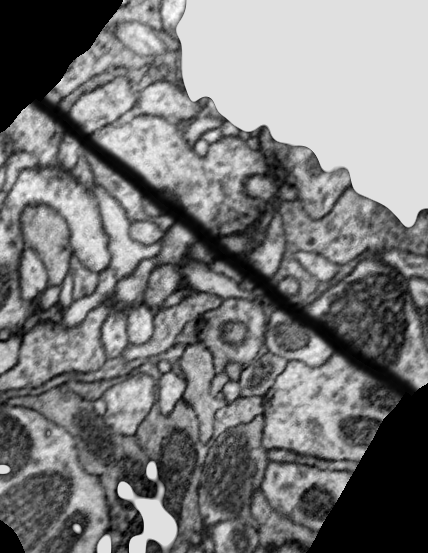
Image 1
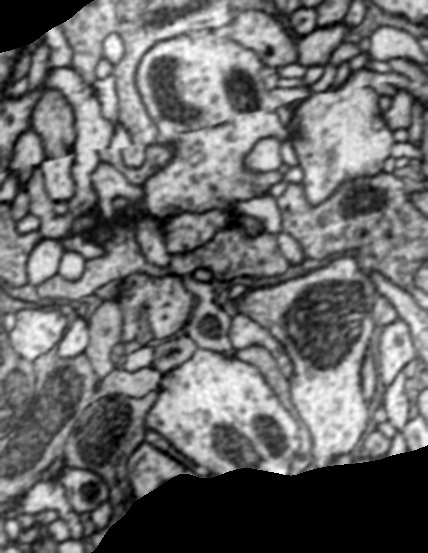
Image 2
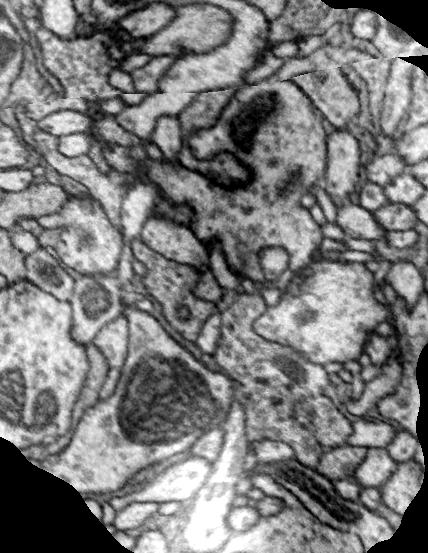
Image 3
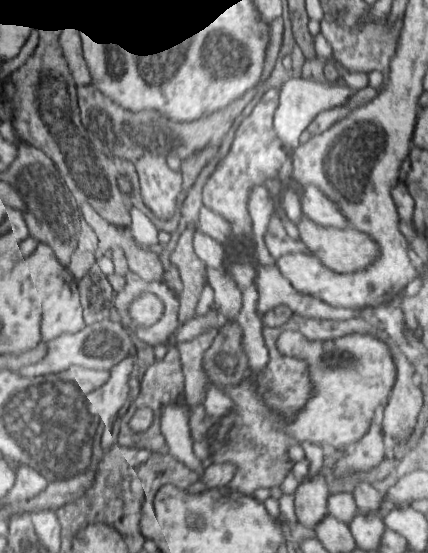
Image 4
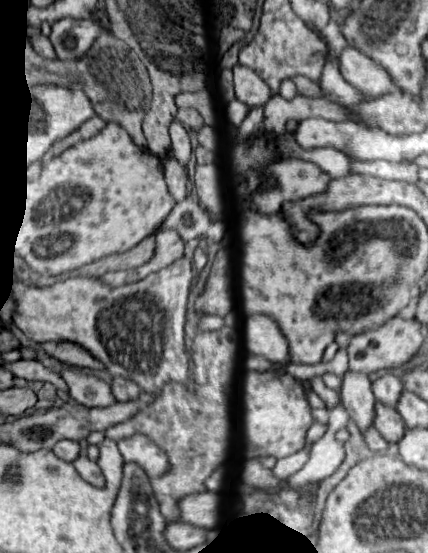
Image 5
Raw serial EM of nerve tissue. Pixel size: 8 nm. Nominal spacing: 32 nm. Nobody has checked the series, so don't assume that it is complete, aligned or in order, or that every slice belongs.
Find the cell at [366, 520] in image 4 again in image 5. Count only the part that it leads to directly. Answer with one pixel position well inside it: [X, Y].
[415, 412]

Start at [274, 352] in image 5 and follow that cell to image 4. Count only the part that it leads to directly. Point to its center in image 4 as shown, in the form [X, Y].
[219, 475]

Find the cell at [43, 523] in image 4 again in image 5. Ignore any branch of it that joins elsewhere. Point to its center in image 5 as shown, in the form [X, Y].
[141, 451]

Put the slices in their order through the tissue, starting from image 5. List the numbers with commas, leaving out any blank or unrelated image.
5, 2, 3, 1, 4

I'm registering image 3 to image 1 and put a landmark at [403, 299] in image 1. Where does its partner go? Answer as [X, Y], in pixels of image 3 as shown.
[193, 431]

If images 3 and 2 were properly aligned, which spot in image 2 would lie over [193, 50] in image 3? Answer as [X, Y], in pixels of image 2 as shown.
[74, 141]

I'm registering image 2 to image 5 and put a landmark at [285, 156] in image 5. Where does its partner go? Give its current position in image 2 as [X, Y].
[89, 199]

